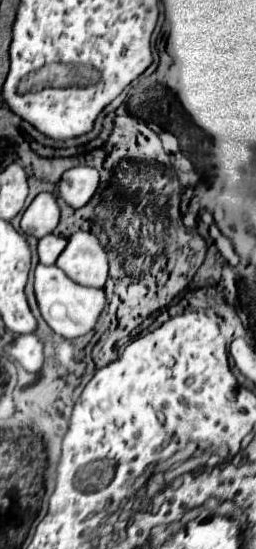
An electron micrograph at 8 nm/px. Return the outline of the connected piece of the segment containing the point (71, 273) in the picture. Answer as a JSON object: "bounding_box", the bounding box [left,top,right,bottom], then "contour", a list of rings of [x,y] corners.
{"bounding_box":[55,232,107,286],"contour":[[[75,232],[55,262],[71,280],[83,286],[105,286],[107,254],[91,232]]]}

